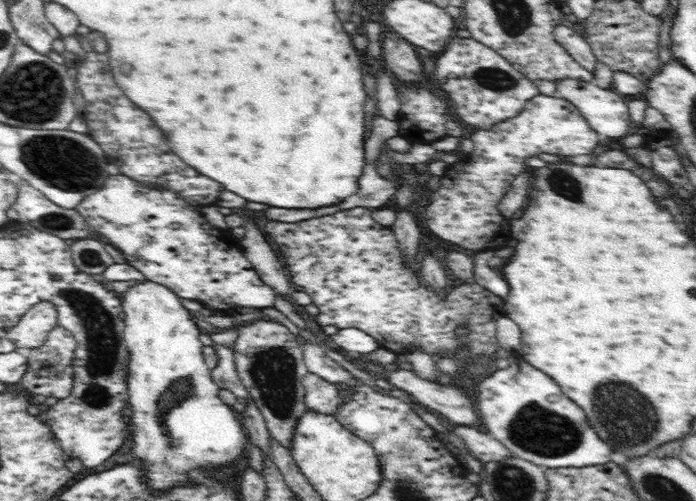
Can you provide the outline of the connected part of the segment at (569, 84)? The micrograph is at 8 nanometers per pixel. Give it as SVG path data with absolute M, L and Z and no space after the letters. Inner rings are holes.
M574 78L560 79L555 82L556 95L562 96L568 102L571 102L580 114L588 121L594 132L597 132L603 138L620 138L630 134L634 129L630 127L630 115L628 114L627 102L624 102L622 95L602 89L594 82L578 81Z

